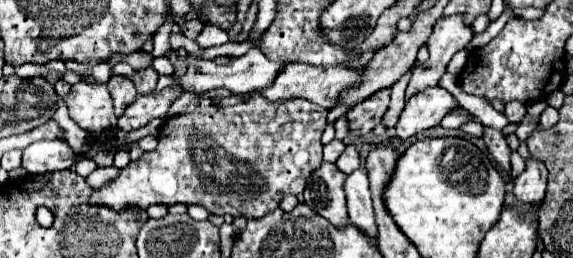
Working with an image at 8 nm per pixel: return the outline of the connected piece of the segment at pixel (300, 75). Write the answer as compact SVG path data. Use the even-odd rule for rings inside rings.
M289 63L285 65L279 75L275 77L275 83L267 89L261 89L259 93L269 101L289 101L289 99L307 99L311 103L317 103L325 109L331 109L337 105L339 93L347 89L347 85L355 85L359 81L363 69L347 69L347 67L315 67L315 65L303 65L303 63Z

